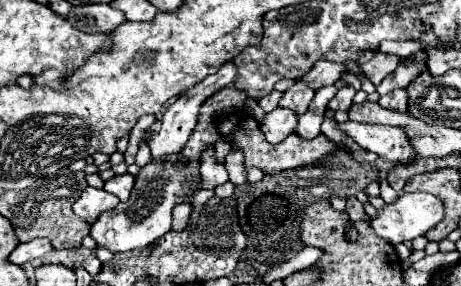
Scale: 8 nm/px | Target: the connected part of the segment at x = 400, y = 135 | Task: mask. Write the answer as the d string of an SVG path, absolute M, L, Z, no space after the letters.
M358 121L338 123L338 129L354 139L362 149L372 151L384 157L390 163L398 161L414 161L412 153L408 153L408 137L404 137L404 129L396 129L392 125L370 125Z

